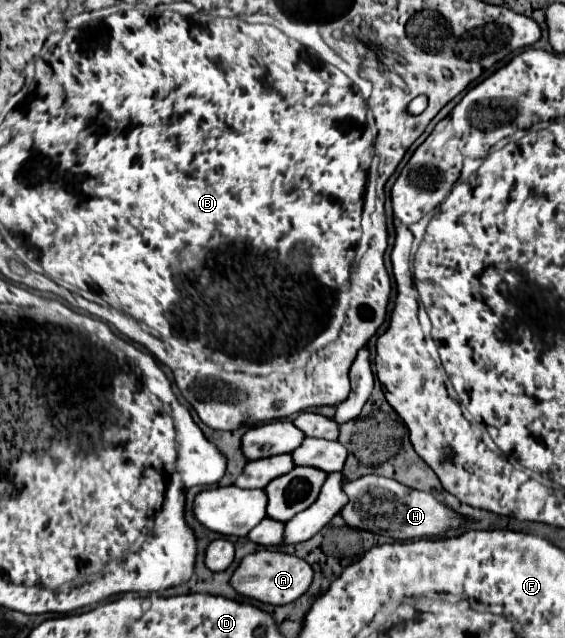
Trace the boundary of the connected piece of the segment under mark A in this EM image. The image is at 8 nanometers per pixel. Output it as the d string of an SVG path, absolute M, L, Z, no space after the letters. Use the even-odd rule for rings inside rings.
M263 549L247 555L231 577L231 585L241 595L247 595L251 599L259 599L271 605L285 605L299 599L311 587L311 583L313 583L313 567L309 567L305 559L283 551L271 551L271 549Z

